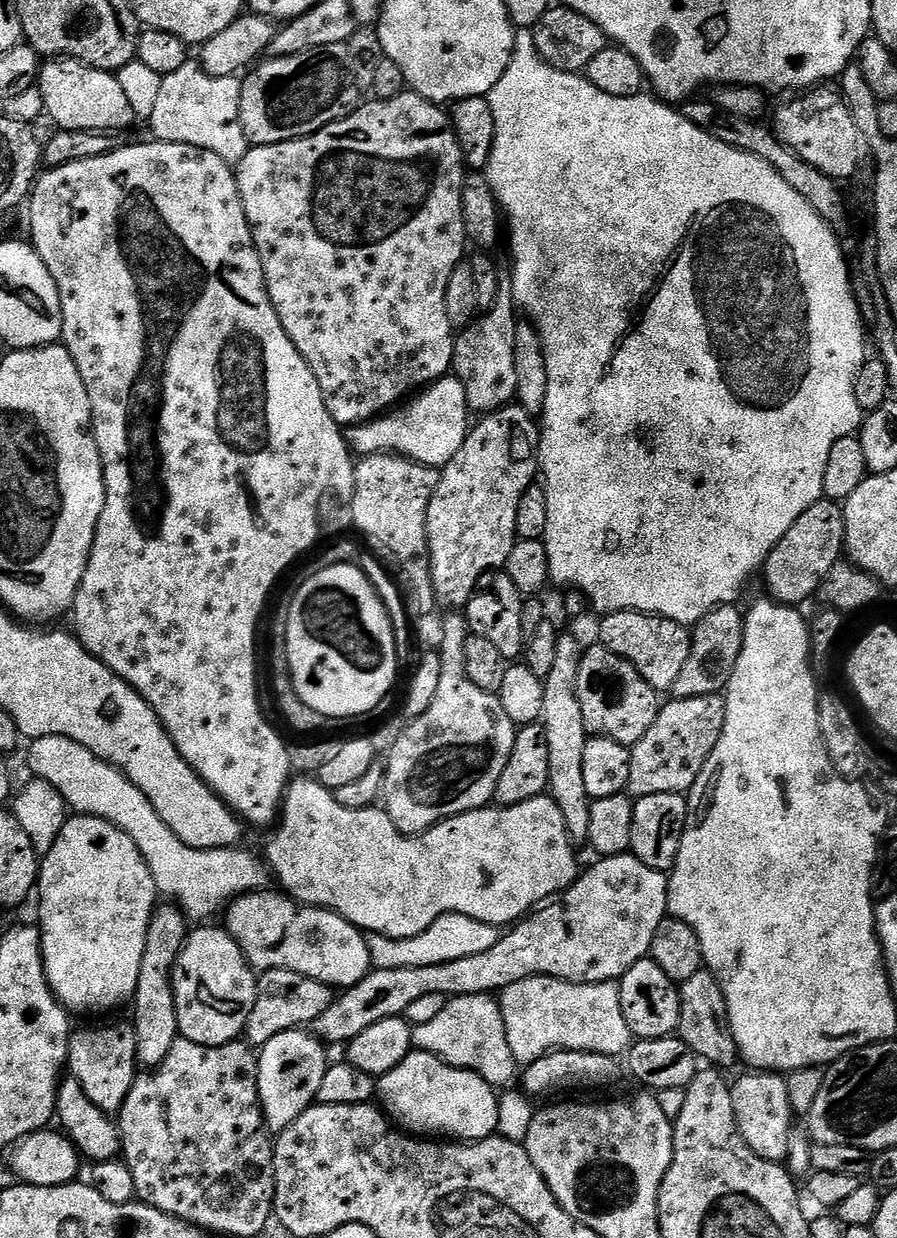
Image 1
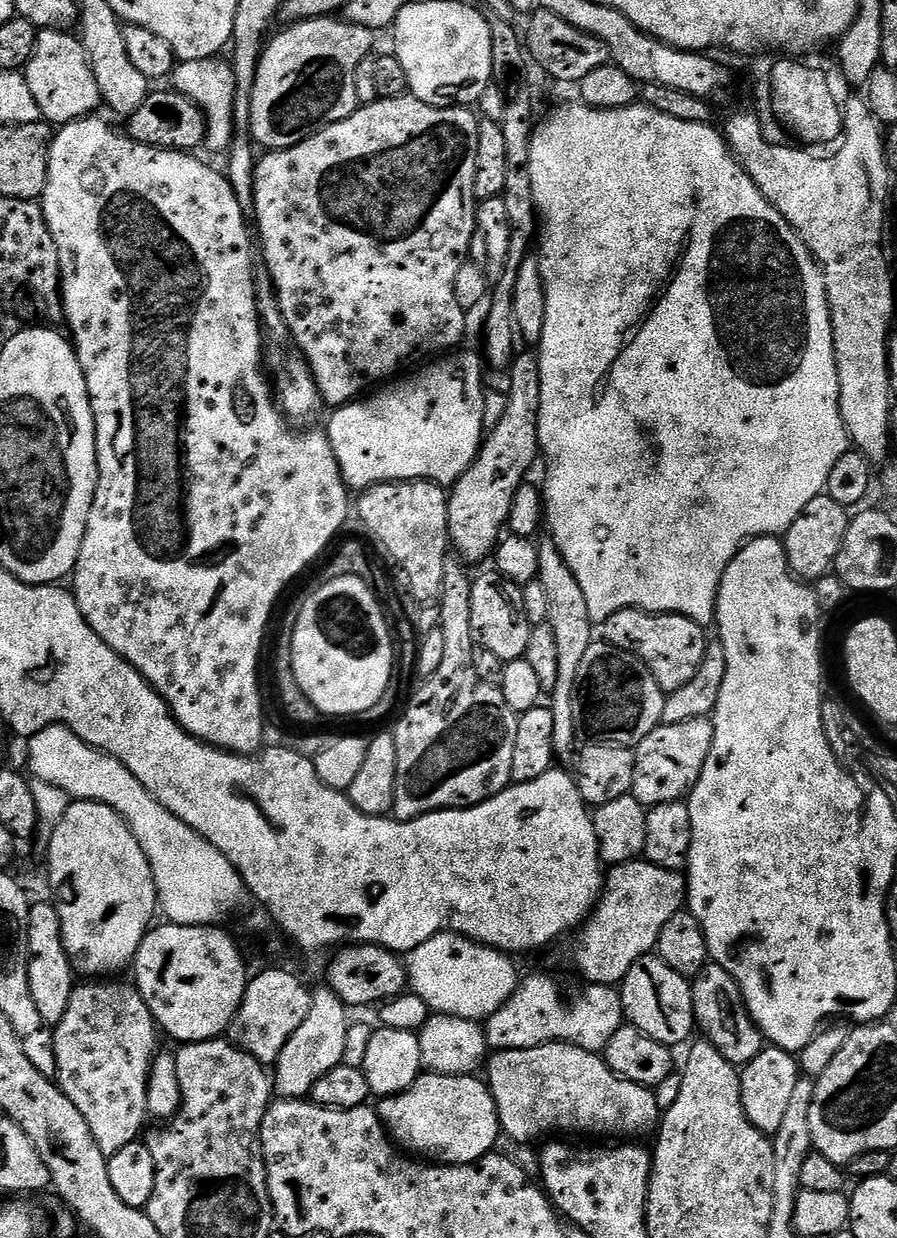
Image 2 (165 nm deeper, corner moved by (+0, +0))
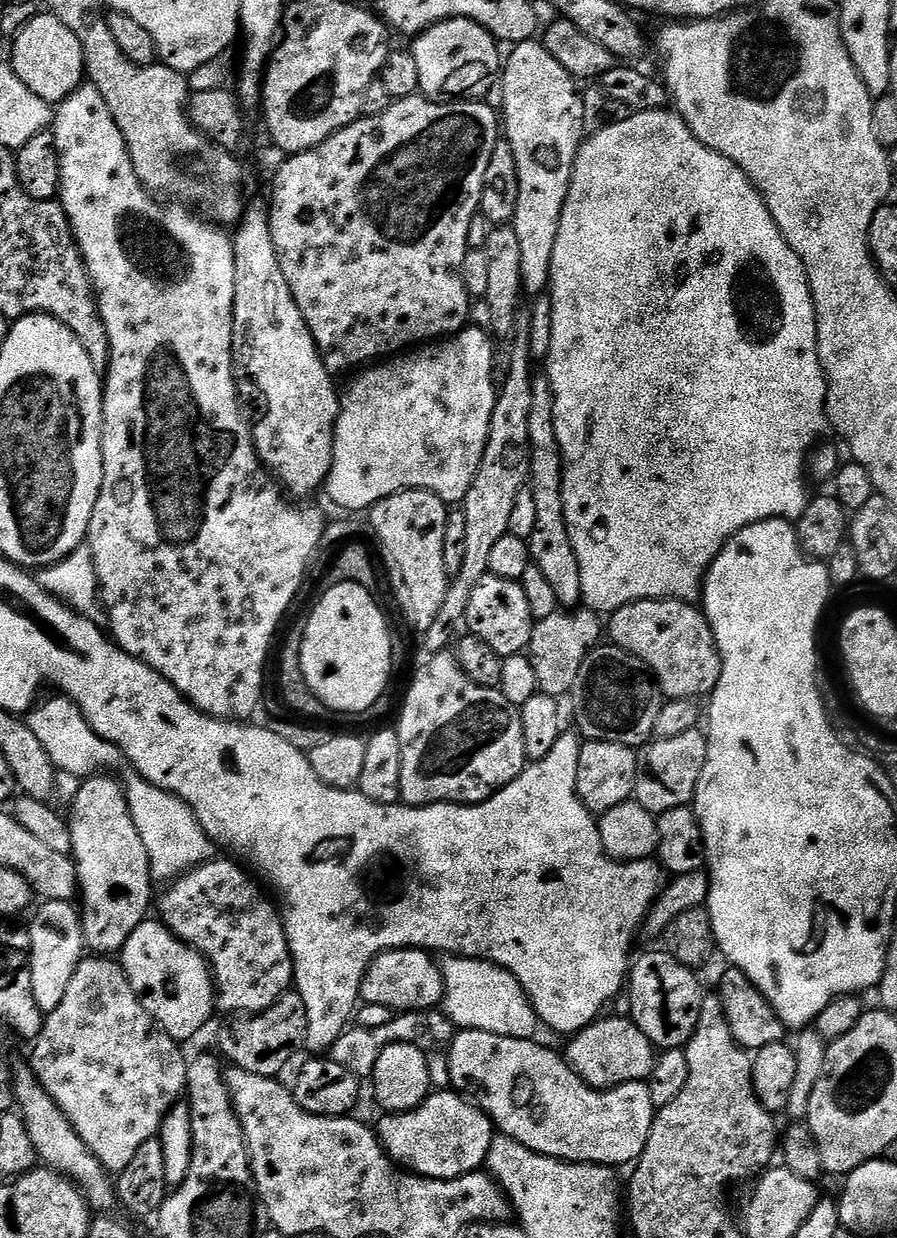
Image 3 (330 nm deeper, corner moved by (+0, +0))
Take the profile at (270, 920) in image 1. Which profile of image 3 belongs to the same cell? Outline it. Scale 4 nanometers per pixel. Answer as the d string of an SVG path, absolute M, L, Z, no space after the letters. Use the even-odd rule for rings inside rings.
M397 948L394 952L383 952L364 975L360 998L365 1004L386 1006L396 1014L419 1008L439 1009L444 999L444 979L440 965L429 953L419 948Z

